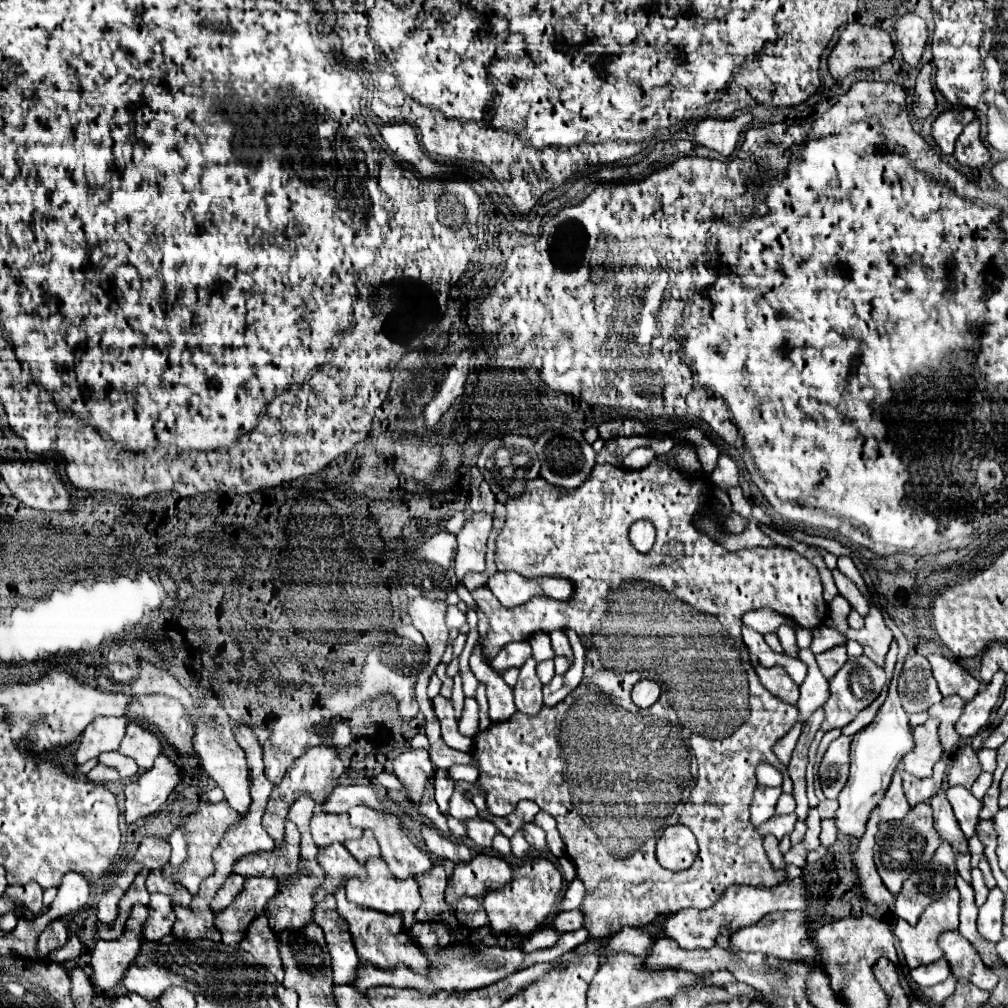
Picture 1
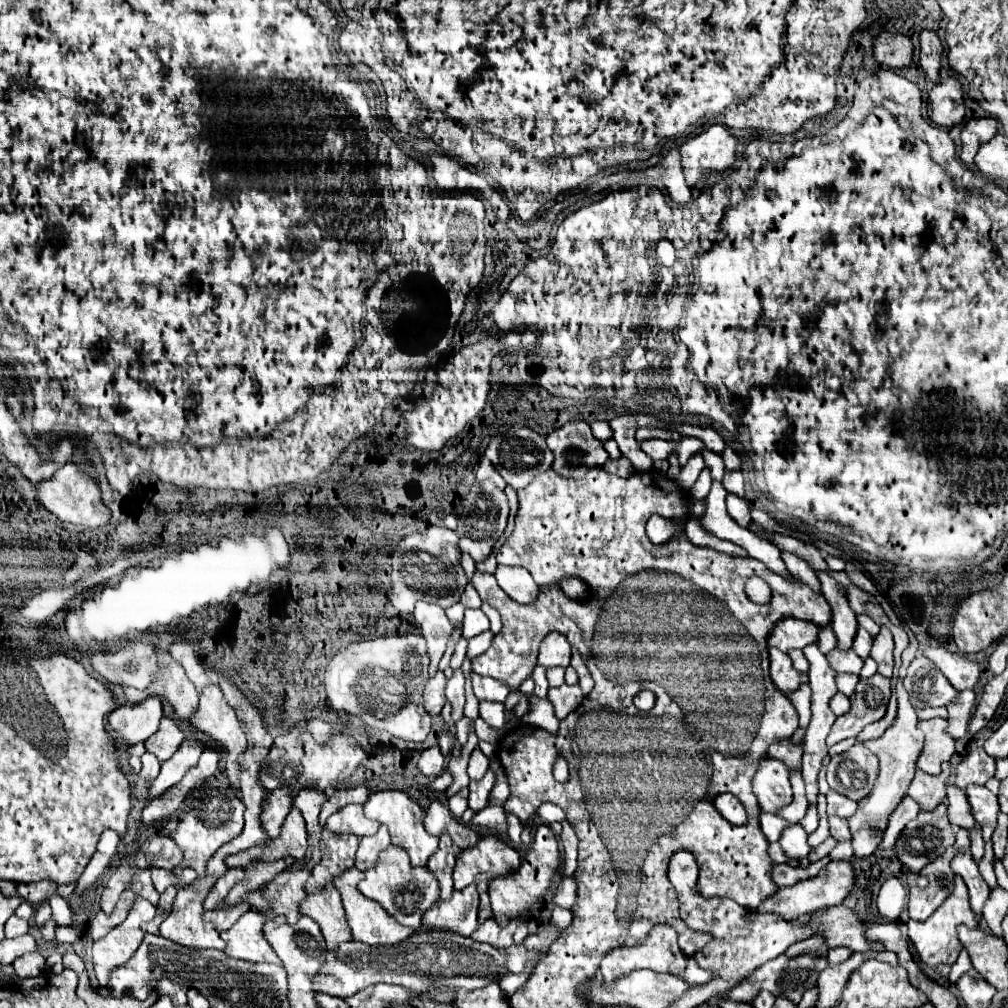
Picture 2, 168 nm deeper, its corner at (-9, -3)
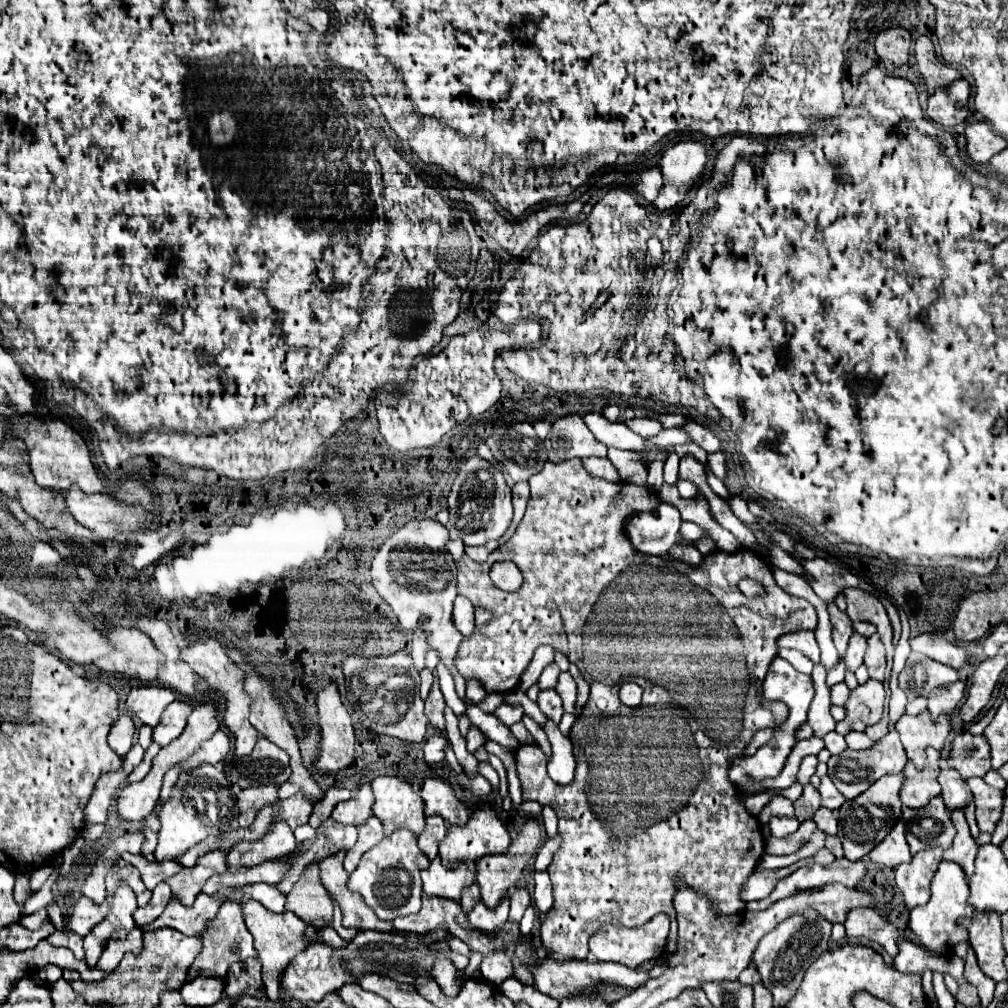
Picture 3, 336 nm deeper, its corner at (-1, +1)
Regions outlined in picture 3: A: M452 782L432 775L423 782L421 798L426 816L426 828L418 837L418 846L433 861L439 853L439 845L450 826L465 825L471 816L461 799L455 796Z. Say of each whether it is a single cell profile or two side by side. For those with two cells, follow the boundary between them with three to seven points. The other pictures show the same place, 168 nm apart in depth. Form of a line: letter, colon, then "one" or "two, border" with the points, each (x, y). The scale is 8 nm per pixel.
A: two, border (426, 817), (438, 814), (449, 826)

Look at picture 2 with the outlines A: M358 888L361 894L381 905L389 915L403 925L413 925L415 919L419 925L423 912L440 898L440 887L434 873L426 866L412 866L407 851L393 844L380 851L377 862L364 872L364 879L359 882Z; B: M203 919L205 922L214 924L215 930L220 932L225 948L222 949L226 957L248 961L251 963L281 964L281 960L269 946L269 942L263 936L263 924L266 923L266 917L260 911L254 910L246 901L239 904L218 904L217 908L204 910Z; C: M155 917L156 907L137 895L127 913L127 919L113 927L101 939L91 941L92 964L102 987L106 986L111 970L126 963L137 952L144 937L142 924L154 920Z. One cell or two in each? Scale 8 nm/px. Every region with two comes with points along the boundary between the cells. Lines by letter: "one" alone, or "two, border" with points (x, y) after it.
A: one
B: two, border (253, 910), (249, 909), (228, 928), (220, 932)
C: one

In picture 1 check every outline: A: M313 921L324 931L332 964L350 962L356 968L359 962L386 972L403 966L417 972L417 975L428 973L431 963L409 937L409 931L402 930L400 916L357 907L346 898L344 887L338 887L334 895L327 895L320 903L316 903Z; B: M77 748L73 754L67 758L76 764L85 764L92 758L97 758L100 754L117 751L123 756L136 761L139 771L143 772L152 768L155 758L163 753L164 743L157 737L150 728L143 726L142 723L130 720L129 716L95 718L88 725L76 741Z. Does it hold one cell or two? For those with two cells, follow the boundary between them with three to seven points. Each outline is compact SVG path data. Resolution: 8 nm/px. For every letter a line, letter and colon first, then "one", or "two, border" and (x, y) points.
A: two, border (333, 895), (336, 900), (337, 911), (347, 924), (355, 952), (361, 962)
B: two, border (130, 720), (126, 724), (125, 732), (120, 740), (117, 751)

